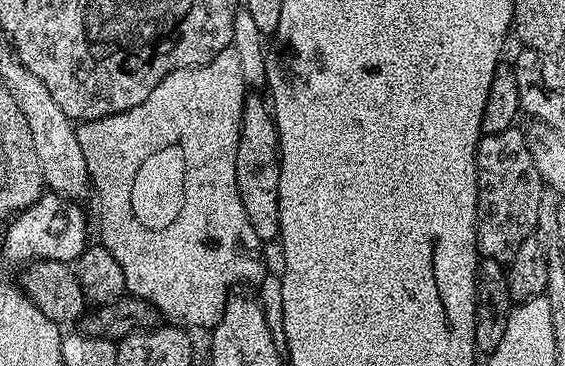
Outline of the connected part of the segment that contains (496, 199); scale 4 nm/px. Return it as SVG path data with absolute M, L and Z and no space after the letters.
M511 127L499 133L488 133L478 139L478 150L474 156L478 172L478 252L493 261L509 263L512 255L520 251L520 243L537 230L538 212L542 206L544 182L536 163L532 163L532 151L528 151L526 133Z

